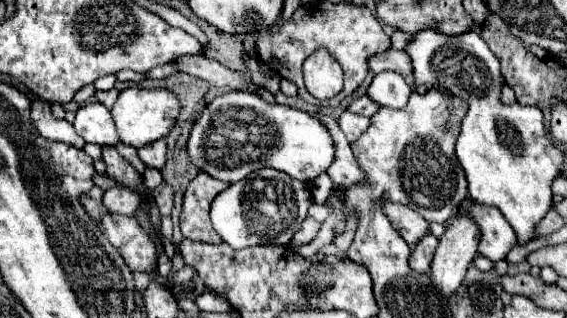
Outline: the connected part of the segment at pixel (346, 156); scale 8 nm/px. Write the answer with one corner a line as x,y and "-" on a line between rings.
314,113
314,117
318,117
318,121
324,123
324,127
330,131
330,137
334,139
336,155
334,155
334,163
326,171
330,175
332,183
342,185
342,187
350,187
350,185
362,181
364,171
358,167
358,163
356,163
356,159
350,151
350,143
344,137
344,133
340,131
336,119
332,119
328,115
322,115
322,113

